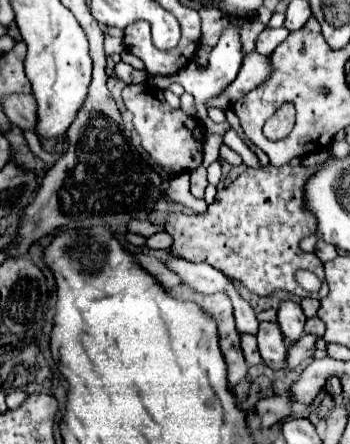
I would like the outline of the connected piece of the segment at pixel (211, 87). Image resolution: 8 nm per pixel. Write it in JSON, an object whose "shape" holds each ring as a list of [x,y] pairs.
{"shape":[[[230,23],[224,31],[222,31],[222,37],[218,41],[218,45],[210,51],[210,61],[208,61],[208,67],[206,69],[198,69],[194,63],[186,65],[182,71],[178,71],[176,75],[172,77],[154,77],[154,83],[160,87],[160,89],[168,89],[168,85],[172,81],[180,83],[192,97],[194,97],[194,107],[196,107],[196,113],[200,119],[208,119],[208,111],[206,111],[206,103],[214,97],[218,97],[238,75],[240,71],[240,65],[242,65],[242,43],[240,43],[240,27]]]}

